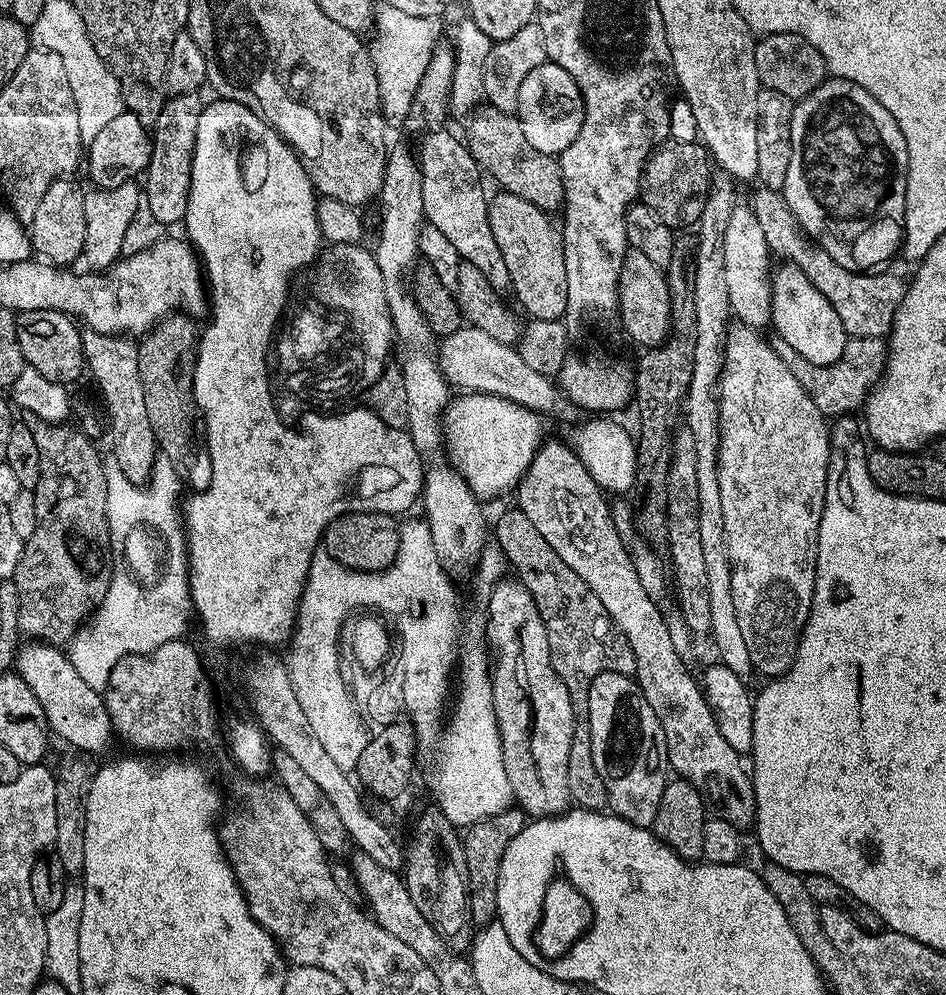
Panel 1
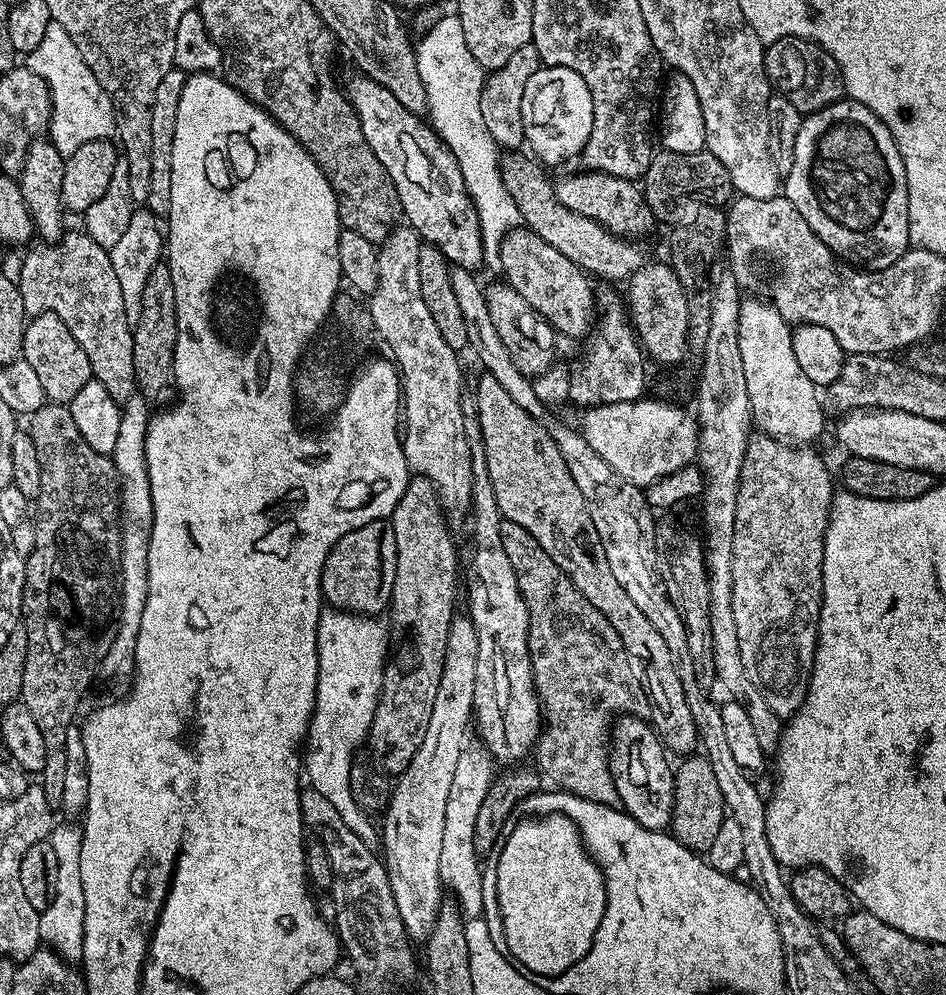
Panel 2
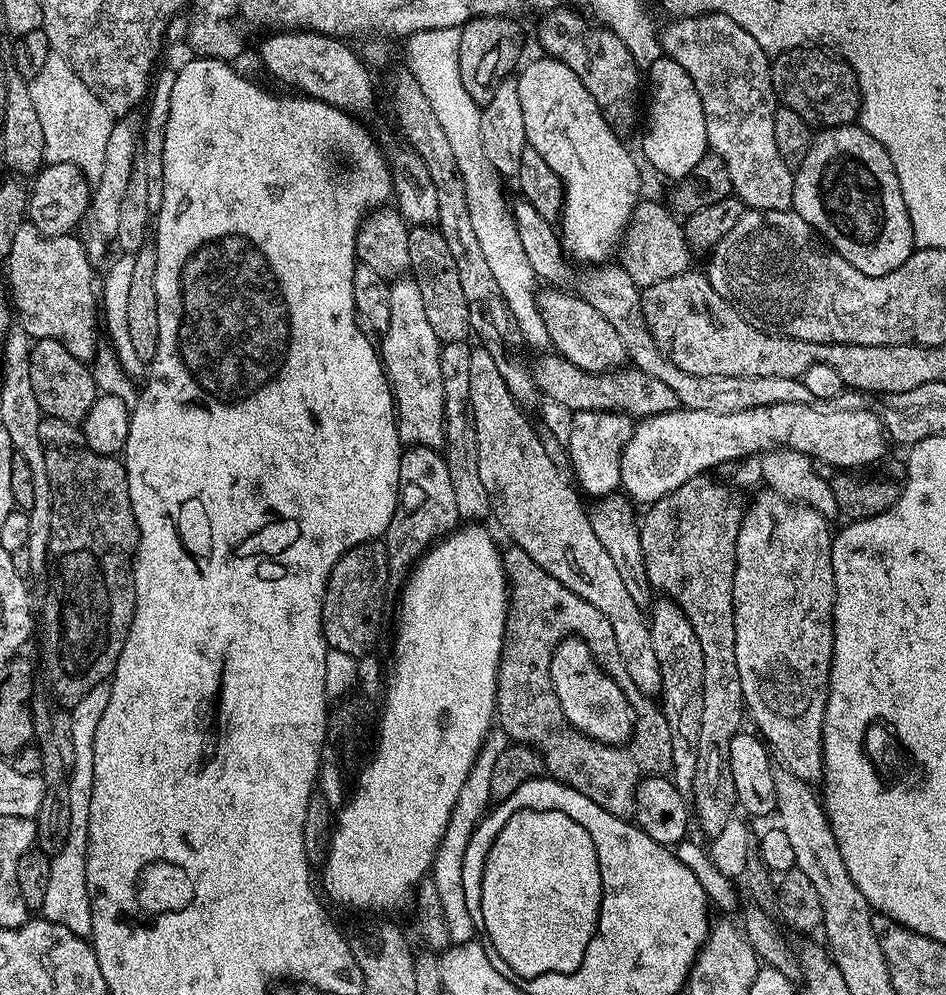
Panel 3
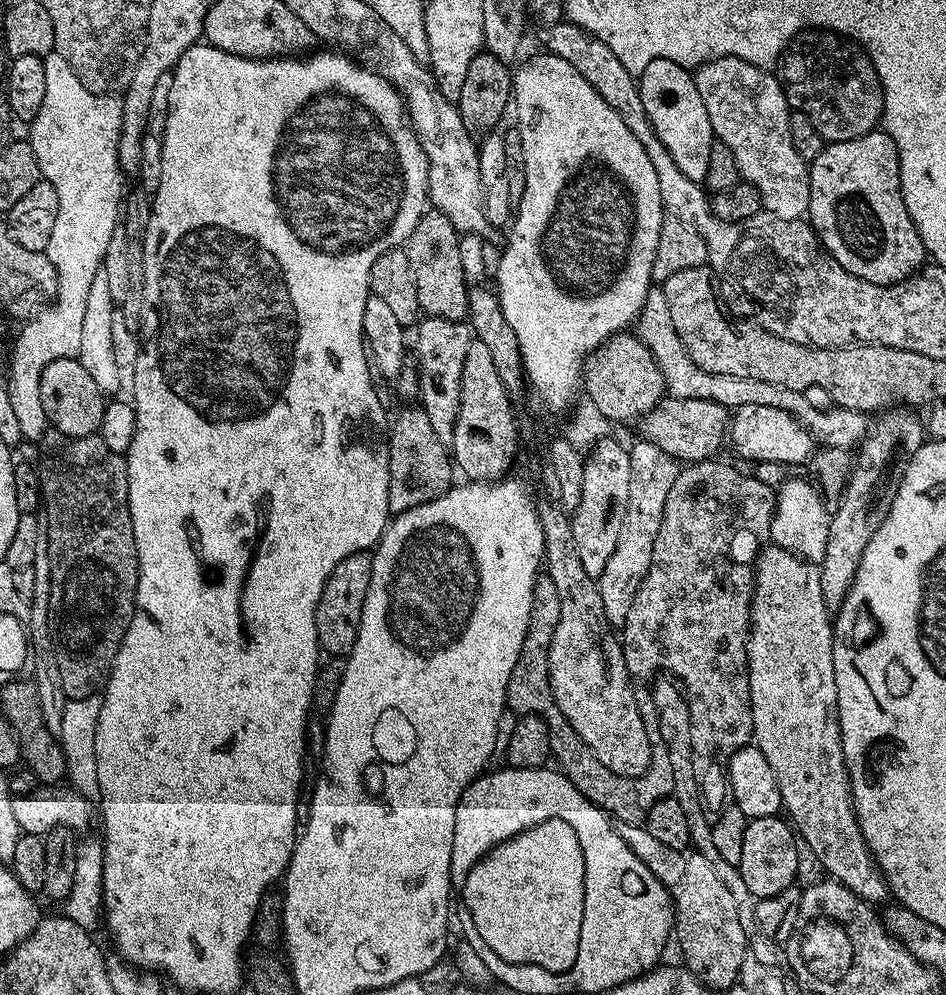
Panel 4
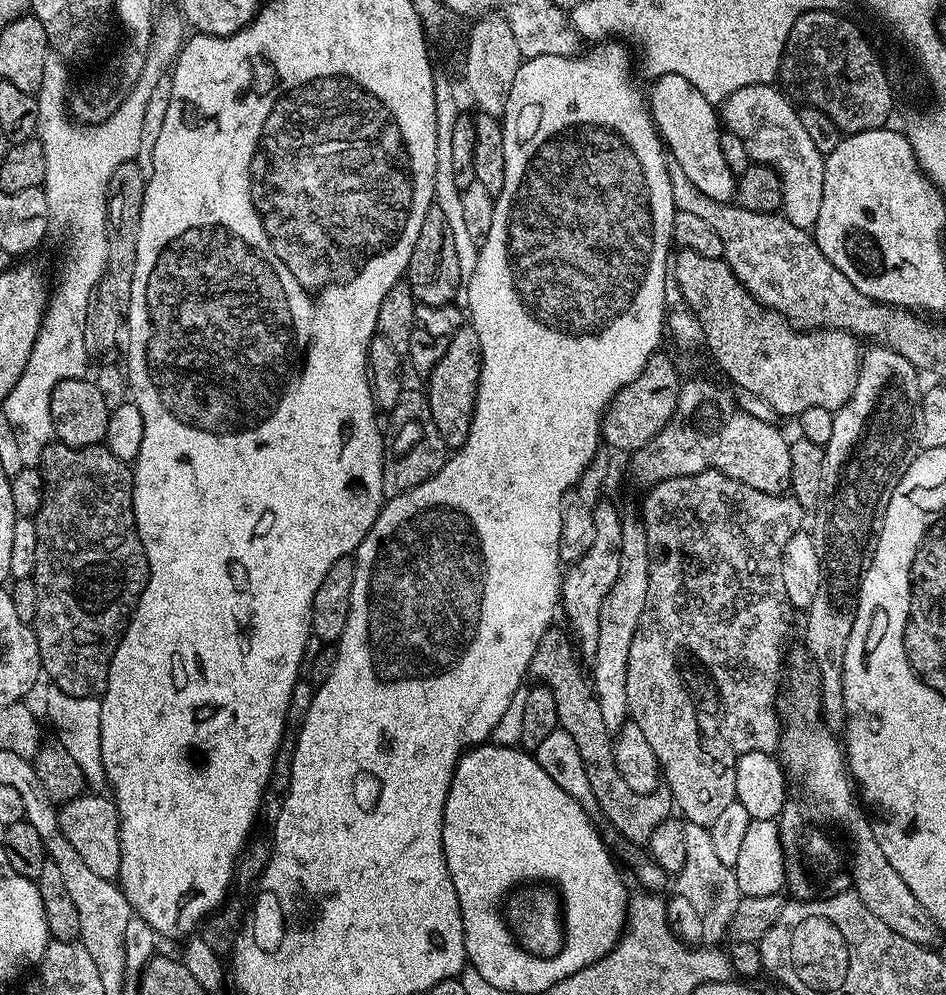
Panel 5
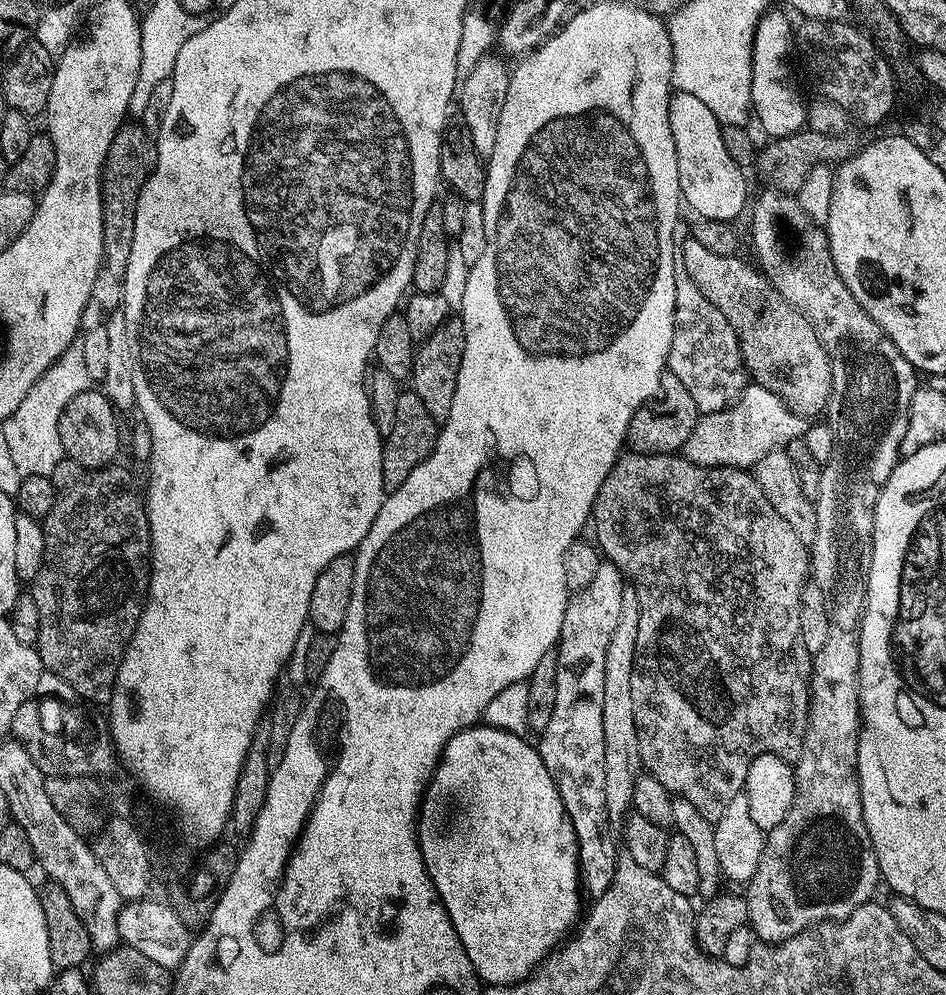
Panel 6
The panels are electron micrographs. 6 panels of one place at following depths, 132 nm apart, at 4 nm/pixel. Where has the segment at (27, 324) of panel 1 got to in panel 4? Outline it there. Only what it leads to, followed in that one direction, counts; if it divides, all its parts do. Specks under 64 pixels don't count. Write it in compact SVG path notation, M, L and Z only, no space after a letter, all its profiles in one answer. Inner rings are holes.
M58 358L42 370L41 398L45 417L55 431L74 438L94 436L101 431L106 393L98 390L94 378L90 378L86 366L82 366L79 359Z

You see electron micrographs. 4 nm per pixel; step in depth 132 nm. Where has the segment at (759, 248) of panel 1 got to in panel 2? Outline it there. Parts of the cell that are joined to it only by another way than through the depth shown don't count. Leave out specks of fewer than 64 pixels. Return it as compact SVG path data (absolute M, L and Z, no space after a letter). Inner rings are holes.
M745 299L741 303L738 343L742 350L753 425L763 435L794 446L804 446L823 432L826 410L821 395L820 398L818 396L819 387L810 381L802 366L798 366L798 358L794 355L793 331L793 325L780 317L771 302L759 304L756 300Z

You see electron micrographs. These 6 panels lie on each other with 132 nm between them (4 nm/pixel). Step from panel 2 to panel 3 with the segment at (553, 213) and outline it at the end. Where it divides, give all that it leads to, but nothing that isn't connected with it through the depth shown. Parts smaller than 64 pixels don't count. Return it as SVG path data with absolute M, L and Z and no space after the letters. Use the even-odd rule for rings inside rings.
M644 198L636 206L634 227L627 241L629 244L624 252L622 267L641 290L654 286L654 282L663 282L666 278L674 278L689 271L691 264L688 263L694 255L684 233L683 223L678 219L677 213L667 203L664 204Z

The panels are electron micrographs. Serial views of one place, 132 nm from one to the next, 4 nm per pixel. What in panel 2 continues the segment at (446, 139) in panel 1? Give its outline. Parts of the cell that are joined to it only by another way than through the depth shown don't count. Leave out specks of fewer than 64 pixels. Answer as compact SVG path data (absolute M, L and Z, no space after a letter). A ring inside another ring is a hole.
M356 74L356 77L346 84L346 95L352 104L352 109L358 114L358 122L362 126L362 134L374 150L374 158L382 162L390 182L394 182L394 190L398 190L398 202L403 219L407 227L412 228L420 235L421 241L426 244L433 244L438 250L442 250L448 263L467 271L475 273L478 268L485 267L482 230L479 229L478 214L475 206L468 196L466 182L463 181L462 171L459 170L458 162L454 154L440 140L439 134L435 132L431 124L425 122L421 117L416 116L386 86L378 86L368 76Z

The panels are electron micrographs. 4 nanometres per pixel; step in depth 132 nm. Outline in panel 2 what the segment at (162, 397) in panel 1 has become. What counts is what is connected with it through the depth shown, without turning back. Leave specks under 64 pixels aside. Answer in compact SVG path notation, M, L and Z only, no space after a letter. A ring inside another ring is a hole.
M167 261L157 262L147 278L142 294L142 310L136 325L133 325L132 341L134 342L134 370L136 387L145 397L153 398L163 390L167 384L173 383L172 366L174 346L177 342L177 304L174 302L174 284L171 281Z

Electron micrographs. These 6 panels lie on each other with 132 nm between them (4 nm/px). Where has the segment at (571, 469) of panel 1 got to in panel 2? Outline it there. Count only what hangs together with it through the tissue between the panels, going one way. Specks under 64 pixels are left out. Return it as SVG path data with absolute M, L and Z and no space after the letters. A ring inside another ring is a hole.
M481 374L476 380L474 399L484 439L484 453L488 459L490 482L494 486L494 498L500 507L501 517L510 522L518 522L518 526L522 526L522 530L529 532L538 542L538 546L542 546L542 550L546 550L546 554L550 554L550 558L554 558L554 562L558 562L560 569L568 575L570 582L574 582L574 586L578 586L580 593L595 608L602 610L602 614L608 619L610 626L614 626L614 630L618 630L618 638L622 638L622 642L629 648L638 646L638 650L636 649L637 659L644 660L642 679L644 689L648 692L652 731L659 736L660 743L669 753L691 753L697 747L698 737L694 726L694 717L690 715L690 706L686 706L686 694L682 690L682 678L678 678L674 658L670 658L670 650L666 646L666 641L662 639L662 634L658 634L658 630L654 630L654 626L650 626L646 614L642 614L642 610L638 610L638 606L634 606L630 594L626 594L626 590L622 590L622 586L618 586L618 578L614 578L614 574L610 574L610 562L606 562L606 550L602 550L602 542L598 538L598 530L592 521L592 510L589 502L586 498L582 498L582 490L578 490L578 482L574 482L554 438L550 438L550 434L540 425L539 420L526 414L526 410L522 410L522 406L518 406L518 402L514 402L514 398L510 398L510 394L506 394L506 389L498 378Z

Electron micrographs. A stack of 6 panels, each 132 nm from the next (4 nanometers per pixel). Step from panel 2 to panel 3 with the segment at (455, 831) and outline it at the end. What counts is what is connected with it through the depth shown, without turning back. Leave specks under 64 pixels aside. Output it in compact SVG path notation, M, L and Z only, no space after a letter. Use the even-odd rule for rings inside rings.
M499 724L489 729L479 756L475 760L475 766L471 768L466 782L463 783L461 793L458 794L454 810L451 811L450 822L447 823L446 833L443 834L439 850L436 851L435 861L430 869L430 881L432 880L434 884L434 890L442 906L440 914L447 927L448 939L451 943L465 944L465 942L475 939L482 926L479 899L475 894L473 896L472 893L466 892L464 886L464 864L474 830L492 800L490 794L491 771L498 760L498 754L508 748L509 743L508 735Z

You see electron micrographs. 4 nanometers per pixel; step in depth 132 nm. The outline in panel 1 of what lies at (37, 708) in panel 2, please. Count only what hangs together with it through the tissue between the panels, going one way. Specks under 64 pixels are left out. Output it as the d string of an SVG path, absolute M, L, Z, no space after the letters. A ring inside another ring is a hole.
M21 411L19 423L30 430L38 445L40 477L35 488L37 502L37 525L34 534L23 541L20 561L16 567L16 589L20 595L18 626L25 637L36 642L64 646L80 631L110 590L114 553L110 542L110 530L106 522L106 474L101 453L92 448L80 448L86 444L85 437L67 423L51 424L38 414Z

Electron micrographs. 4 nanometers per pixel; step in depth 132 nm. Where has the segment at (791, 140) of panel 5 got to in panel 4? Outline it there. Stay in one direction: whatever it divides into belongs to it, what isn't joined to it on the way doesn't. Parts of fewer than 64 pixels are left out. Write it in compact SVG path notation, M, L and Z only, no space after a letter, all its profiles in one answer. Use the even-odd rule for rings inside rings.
M723 56L699 65L694 75L706 114L710 114L712 135L730 146L741 181L758 190L761 209L783 220L804 220L810 206L810 164L790 142L792 112L779 79L770 73L768 68Z

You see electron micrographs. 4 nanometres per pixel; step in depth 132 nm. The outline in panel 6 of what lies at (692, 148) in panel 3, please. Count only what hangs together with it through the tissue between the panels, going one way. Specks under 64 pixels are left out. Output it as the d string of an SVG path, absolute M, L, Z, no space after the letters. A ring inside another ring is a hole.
M673 91L670 98L670 134L674 134L674 150L678 154L678 182L683 203L706 220L735 221L749 203L748 180L745 169L730 158L722 143L722 125L704 103L694 94Z

